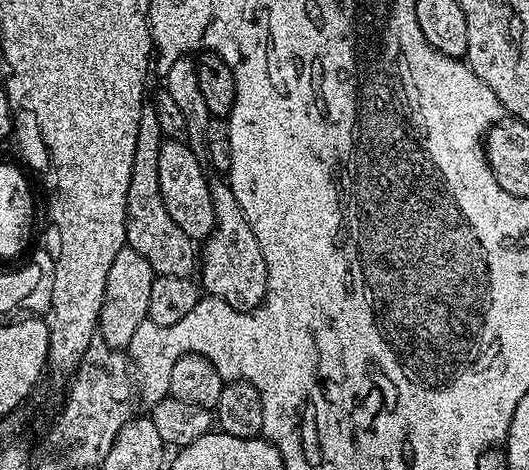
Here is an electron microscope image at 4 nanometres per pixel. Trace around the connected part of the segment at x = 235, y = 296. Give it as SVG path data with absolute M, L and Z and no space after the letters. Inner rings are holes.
M211 180L210 194L214 200L216 224L200 249L201 288L233 309L255 309L266 297L266 264L260 243L256 243L256 235L252 235L252 227L248 227L248 219L244 211L240 211L240 203L236 203L236 195L232 195L225 180Z

